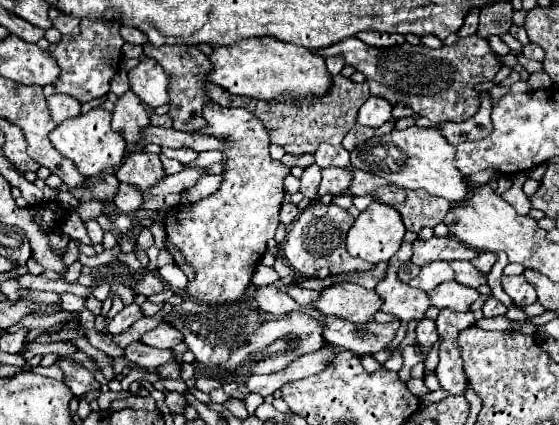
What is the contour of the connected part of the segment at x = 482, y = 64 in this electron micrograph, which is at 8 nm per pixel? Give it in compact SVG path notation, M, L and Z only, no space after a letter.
M476 34L468 36L468 38L458 38L456 44L442 46L438 50L428 48L424 44L412 46L408 42L402 46L396 46L396 48L368 48L368 44L364 44L356 38L348 38L348 40L342 40L340 44L334 44L332 48L322 48L316 54L324 56L324 58L344 56L346 64L354 66L356 70L360 70L366 76L372 96L386 98L394 106L398 102L402 102L404 106L412 108L414 114L434 120L434 122L464 122L464 120L472 118L480 108L480 92L476 92L474 86L480 82L490 82L496 76L496 72L500 70L500 58L496 54L492 54L488 42L480 40Z

